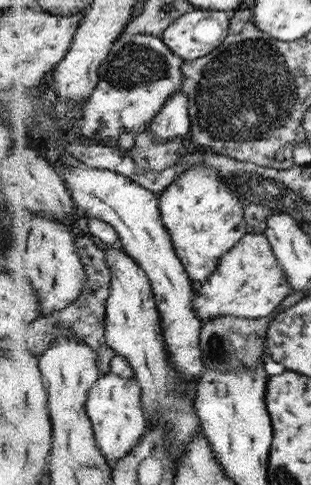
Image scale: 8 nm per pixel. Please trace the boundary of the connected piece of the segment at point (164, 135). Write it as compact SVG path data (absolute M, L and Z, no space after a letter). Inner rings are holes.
M185 90L175 93L173 98L167 101L167 107L155 117L150 127L157 143L169 143L175 139L183 140L185 135L192 133L189 97Z

